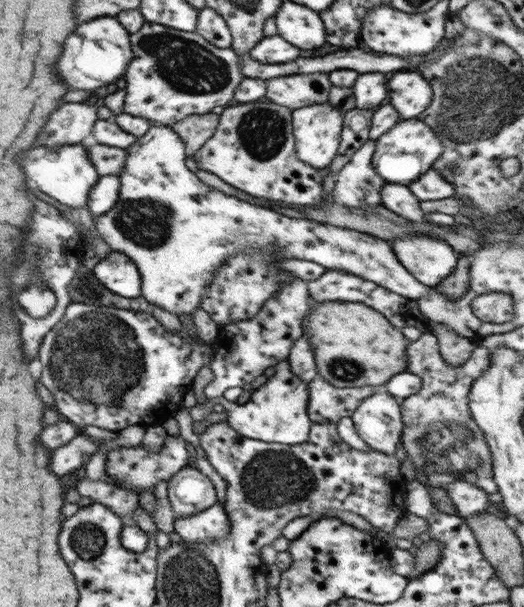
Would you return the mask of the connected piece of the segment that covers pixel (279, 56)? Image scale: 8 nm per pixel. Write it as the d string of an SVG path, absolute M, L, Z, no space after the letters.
M277 34L262 37L248 52L250 58L262 64L282 64L300 56L300 49Z

